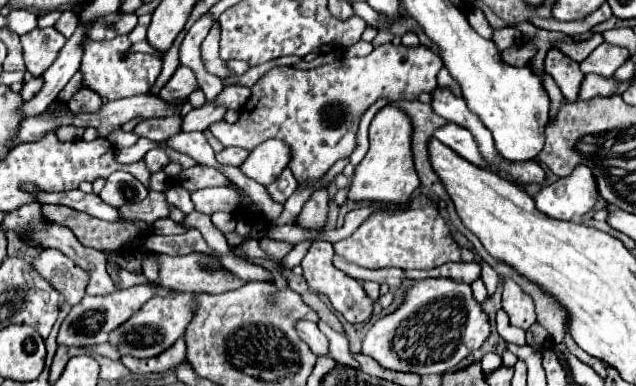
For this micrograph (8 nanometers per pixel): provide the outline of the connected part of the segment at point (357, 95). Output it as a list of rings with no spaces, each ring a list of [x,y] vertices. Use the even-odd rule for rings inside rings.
[[[393,43],[373,49],[367,57],[343,57],[309,71],[275,67],[251,87],[253,95],[243,107],[237,123],[229,125],[219,121],[213,123],[209,131],[225,147],[253,151],[267,139],[281,139],[291,147],[289,168],[295,179],[305,187],[297,189],[291,199],[287,199],[283,213],[273,221],[273,225],[293,225],[303,209],[303,203],[307,203],[307,199],[317,189],[329,187],[323,183],[323,177],[333,167],[333,163],[353,153],[361,115],[379,97],[387,97],[389,103],[395,103],[401,99],[417,99],[419,93],[431,93],[437,85],[435,77],[439,67],[443,67],[443,63],[439,63],[439,57],[425,45],[405,47]],[[255,109],[259,113],[255,113]]]

